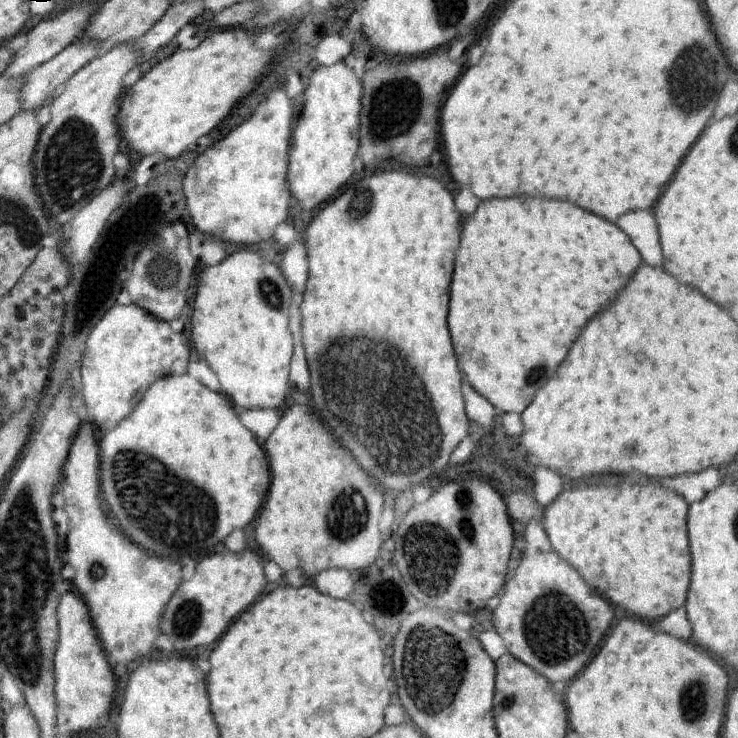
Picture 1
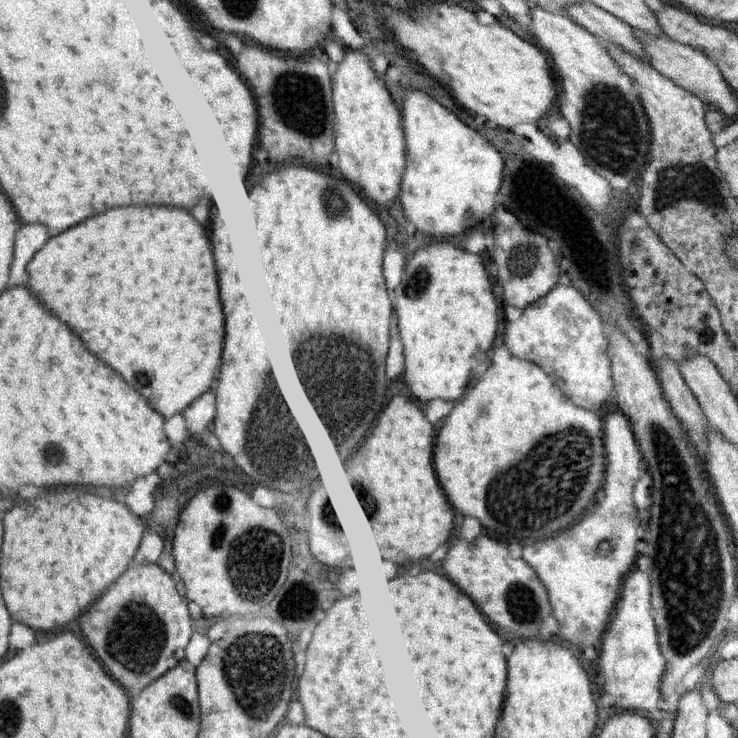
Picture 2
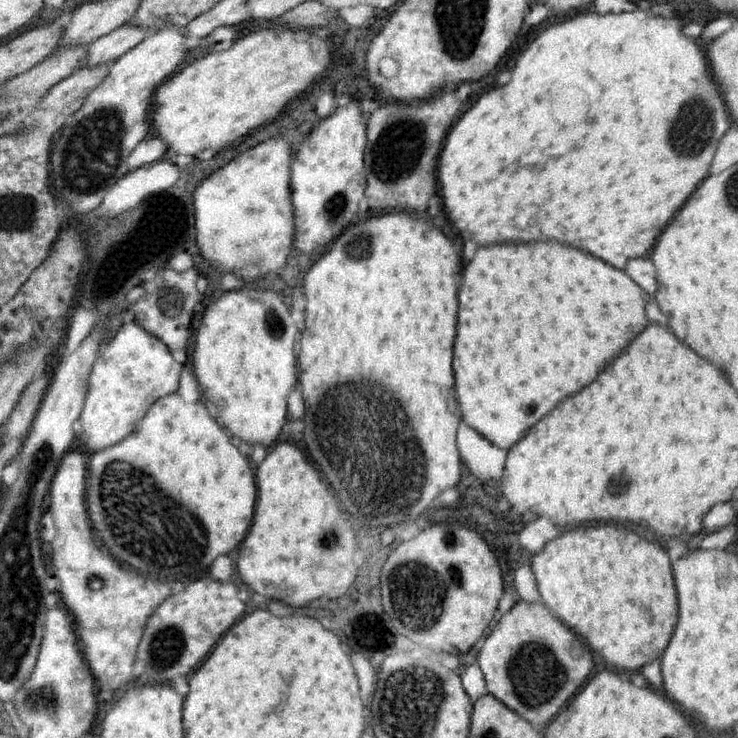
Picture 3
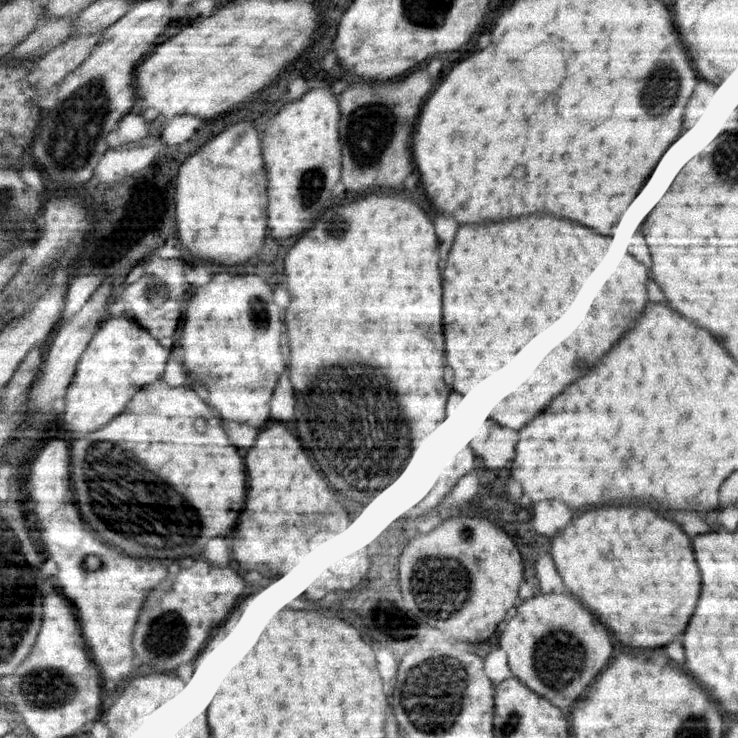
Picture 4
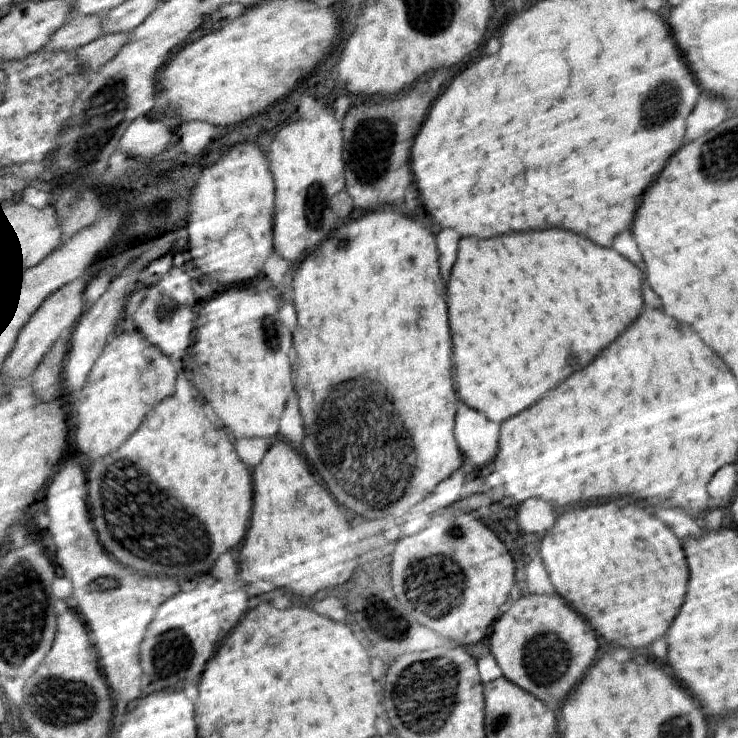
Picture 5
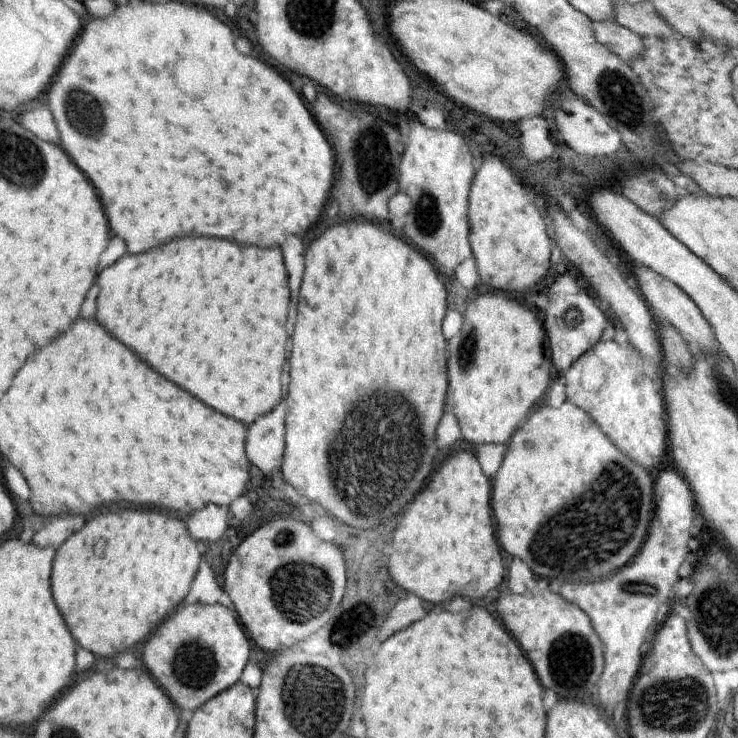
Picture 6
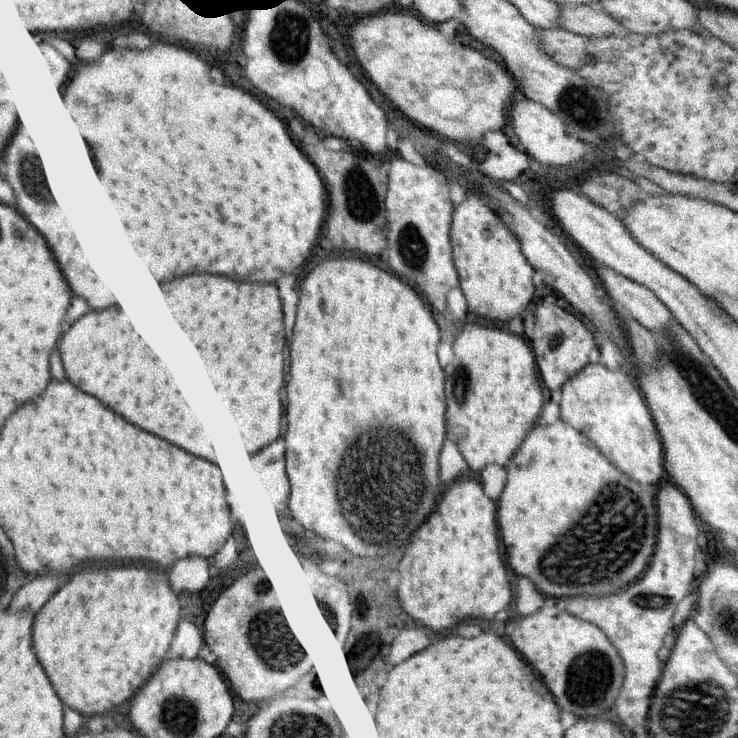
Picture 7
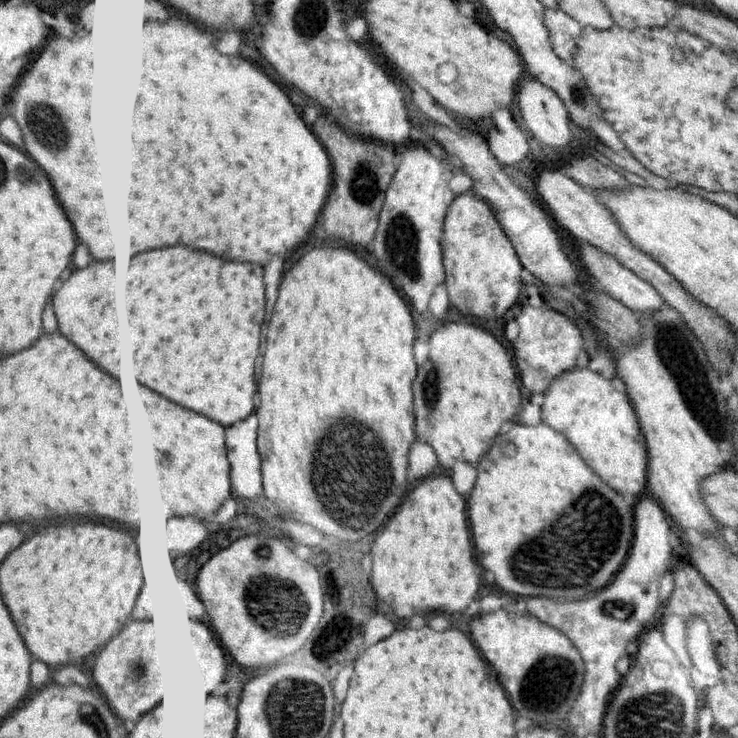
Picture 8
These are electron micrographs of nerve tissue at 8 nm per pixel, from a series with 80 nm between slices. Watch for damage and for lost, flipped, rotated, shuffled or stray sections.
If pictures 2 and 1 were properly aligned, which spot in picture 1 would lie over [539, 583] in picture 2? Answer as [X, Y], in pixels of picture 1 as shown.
[168, 606]

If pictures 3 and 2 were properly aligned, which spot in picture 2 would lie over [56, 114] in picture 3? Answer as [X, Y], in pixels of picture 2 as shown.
[642, 82]

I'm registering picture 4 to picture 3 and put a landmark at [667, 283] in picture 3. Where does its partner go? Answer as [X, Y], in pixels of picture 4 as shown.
[666, 250]

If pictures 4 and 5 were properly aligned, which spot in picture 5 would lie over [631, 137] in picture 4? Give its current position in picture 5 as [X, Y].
[639, 143]

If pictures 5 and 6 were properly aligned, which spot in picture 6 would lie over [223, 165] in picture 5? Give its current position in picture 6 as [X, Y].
[514, 165]

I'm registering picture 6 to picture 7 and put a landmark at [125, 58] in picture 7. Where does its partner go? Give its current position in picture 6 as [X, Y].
[145, 23]

